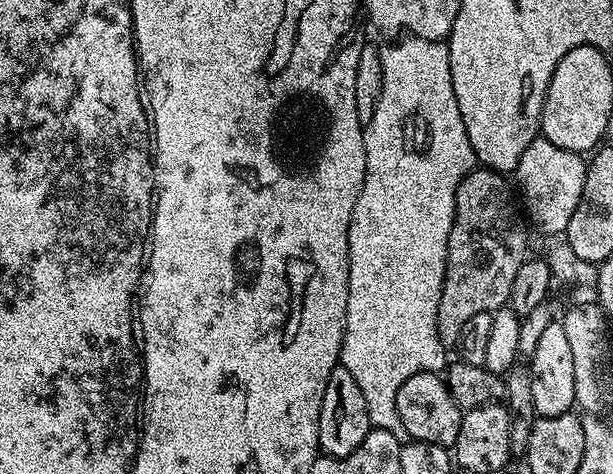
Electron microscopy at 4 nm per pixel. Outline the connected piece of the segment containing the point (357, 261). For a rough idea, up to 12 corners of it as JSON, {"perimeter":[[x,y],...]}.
{"perimeter":[[382,46],[340,366],[370,424],[444,372],[437,310],[475,156],[449,48]]}

